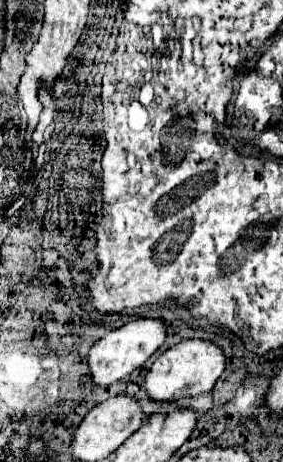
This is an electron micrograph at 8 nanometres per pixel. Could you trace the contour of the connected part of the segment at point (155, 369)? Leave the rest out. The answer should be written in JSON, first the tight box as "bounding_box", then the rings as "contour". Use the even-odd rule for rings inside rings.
{"bounding_box":[145,340,225,402],"contour":[[[183,340],[171,346],[153,362],[145,376],[145,392],[155,402],[177,402],[183,398],[193,398],[211,392],[223,370],[225,356],[219,346],[203,340]]]}

